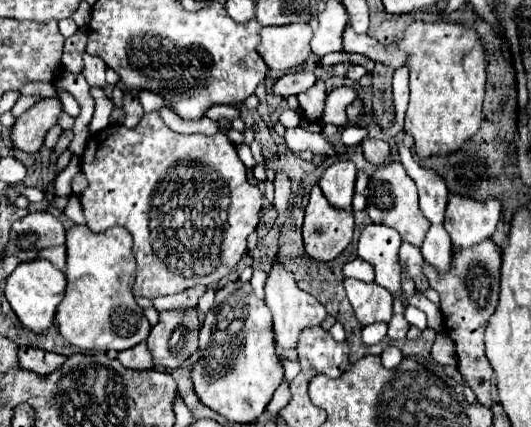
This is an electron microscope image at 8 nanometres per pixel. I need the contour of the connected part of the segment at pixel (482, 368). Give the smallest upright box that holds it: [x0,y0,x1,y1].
[423,239,501,407]

